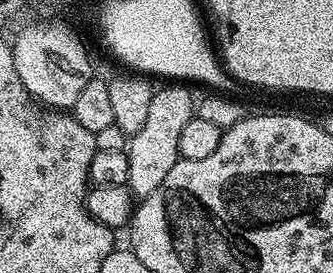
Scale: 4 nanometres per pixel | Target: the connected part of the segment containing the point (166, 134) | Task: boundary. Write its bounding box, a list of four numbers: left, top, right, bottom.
[127,84,195,200]

